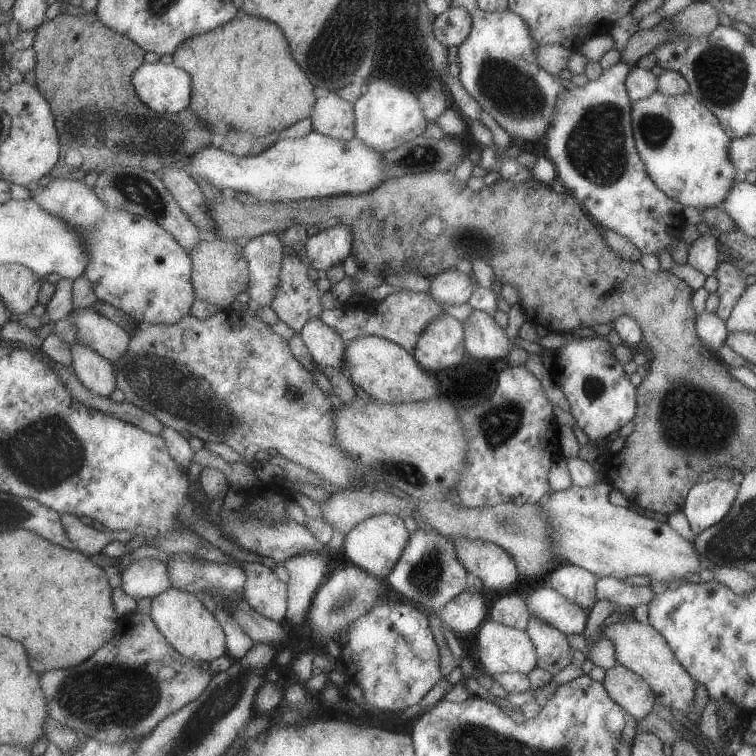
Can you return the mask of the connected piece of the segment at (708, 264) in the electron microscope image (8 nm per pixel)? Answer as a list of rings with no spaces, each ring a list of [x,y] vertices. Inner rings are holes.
[[[701,234],[696,240],[691,242],[687,263],[692,268],[702,272],[706,278],[715,274],[719,266],[718,258],[721,256],[718,251],[719,239],[712,236],[712,234]]]

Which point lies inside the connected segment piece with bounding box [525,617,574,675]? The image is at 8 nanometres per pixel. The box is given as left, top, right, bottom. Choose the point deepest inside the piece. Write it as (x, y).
(554, 653)

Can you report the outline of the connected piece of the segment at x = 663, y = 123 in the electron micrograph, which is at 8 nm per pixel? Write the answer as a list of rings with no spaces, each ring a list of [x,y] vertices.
[[[660,91],[654,92],[650,98],[632,101],[632,128],[636,148],[648,176],[656,186],[672,200],[683,206],[692,206],[700,210],[718,208],[728,198],[734,182],[742,180],[728,158],[728,146],[732,142],[726,134],[715,114],[697,98],[690,94],[682,96],[664,96]]]

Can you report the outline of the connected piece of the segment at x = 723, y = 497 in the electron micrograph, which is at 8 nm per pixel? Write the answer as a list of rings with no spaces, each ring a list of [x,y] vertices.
[[[739,478],[731,480],[714,479],[696,483],[685,498],[683,508],[694,534],[714,526],[720,522],[728,510],[739,490]]]

